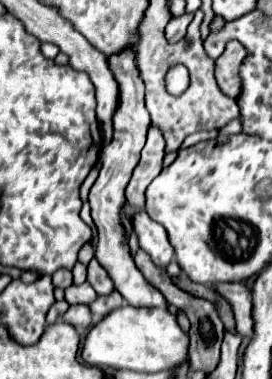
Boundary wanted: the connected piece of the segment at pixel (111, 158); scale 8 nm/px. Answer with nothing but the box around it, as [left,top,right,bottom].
[88,48,166,308]

